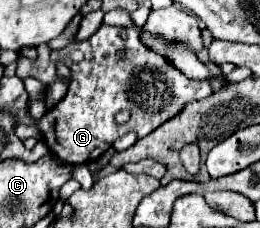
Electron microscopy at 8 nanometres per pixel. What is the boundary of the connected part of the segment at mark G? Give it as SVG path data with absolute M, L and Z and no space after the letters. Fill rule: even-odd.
M103 23L93 37L73 41L51 53L51 61L61 59L71 69L73 81L67 95L37 125L49 151L69 165L97 161L123 133L135 131L139 137L145 137L177 115L185 103L205 99L213 93L209 81L187 79L163 55L145 47L133 27L123 29ZM121 109L131 111L131 119L125 125L115 123L115 113Z

